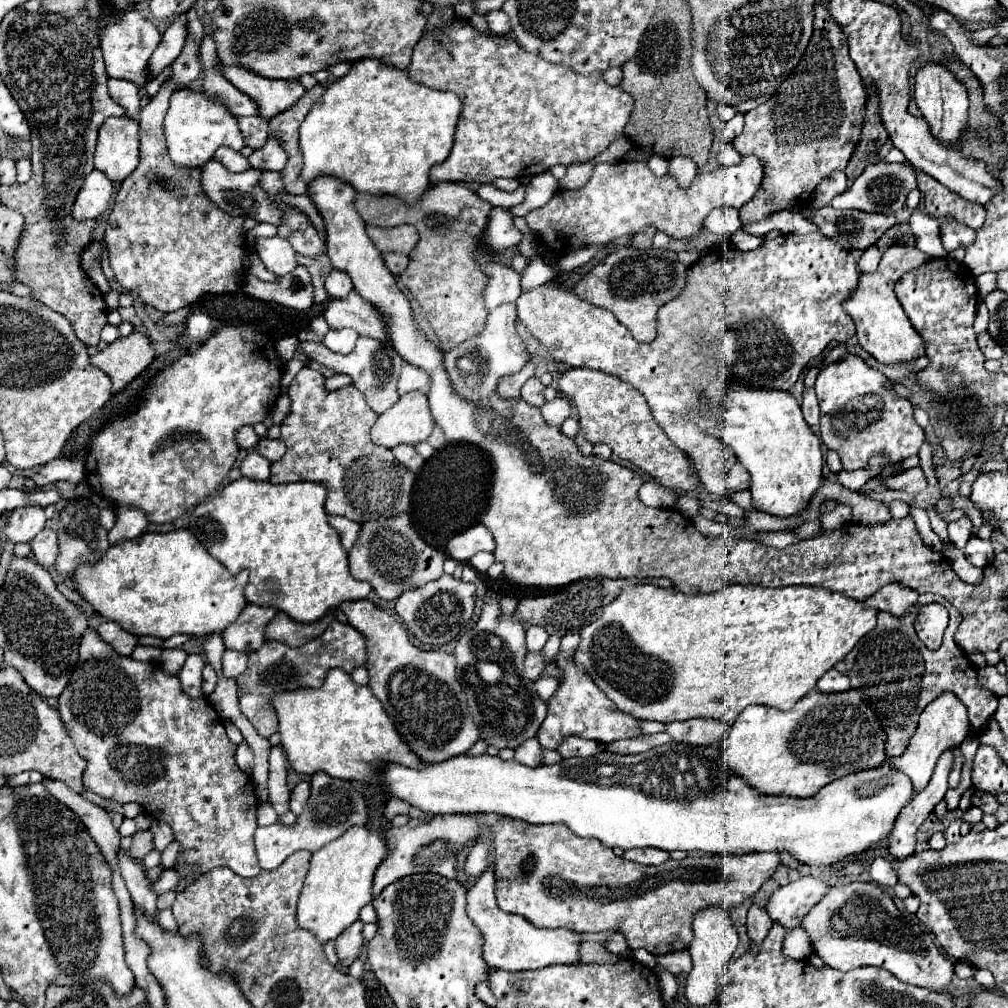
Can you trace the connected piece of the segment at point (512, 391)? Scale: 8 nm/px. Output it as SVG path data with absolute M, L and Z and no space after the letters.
M529 360L517 374L511 374L511 376L503 376L497 384L497 390L499 390L499 396L503 398L519 398L519 390L521 386L525 384L525 380L529 376L535 374L535 362Z

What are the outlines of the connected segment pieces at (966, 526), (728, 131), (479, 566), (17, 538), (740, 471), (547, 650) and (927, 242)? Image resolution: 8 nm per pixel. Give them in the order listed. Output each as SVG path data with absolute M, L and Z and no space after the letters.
M961 518L961 520L955 520L955 522L949 522L947 524L947 530L949 530L949 540L957 546L957 548L965 548L969 536L971 536L971 530L973 530L973 524L969 518Z
M737 114L733 120L729 120L729 122L725 124L725 130L723 130L723 134L721 134L721 142L731 142L741 130L743 130L743 116Z
M479 552L479 554L475 554L475 558L473 558L469 564L471 564L477 572L485 574L485 572L487 572L487 568L489 568L493 562L495 562L493 554L489 554L489 552Z
M25 506L15 508L7 520L5 536L11 542L31 542L37 532L45 528L45 514L41 506Z
M735 464L729 474L727 474L727 488L731 492L735 490L747 490L749 488L749 476L747 476L747 470L741 466L741 464Z
M549 636L549 640L547 640L545 648L541 650L541 652L543 652L543 658L545 658L545 662L551 662L551 660L555 658L557 650L559 650L559 636Z
M913 212L909 218L911 232L917 238L917 248L931 258L945 258L945 248L939 234L939 222L923 212Z

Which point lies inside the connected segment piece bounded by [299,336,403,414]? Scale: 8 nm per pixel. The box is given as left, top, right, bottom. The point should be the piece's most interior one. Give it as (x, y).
(374, 366)

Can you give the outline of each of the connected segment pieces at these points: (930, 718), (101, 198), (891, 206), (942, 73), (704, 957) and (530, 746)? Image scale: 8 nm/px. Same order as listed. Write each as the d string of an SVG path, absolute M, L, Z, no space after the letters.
M943 692L925 708L925 712L919 718L919 728L917 728L915 736L911 738L911 744L907 746L903 756L893 760L893 766L897 770L901 770L903 774L907 774L915 786L915 792L919 792L927 786L927 780L931 778L931 772L935 768L935 760L939 758L939 754L947 748L959 746L963 742L963 738L967 736L969 728L971 726L969 726L969 718L967 718L967 708L963 706L963 702L953 692Z
M99 170L87 174L75 202L71 208L71 216L77 220L97 218L109 208L109 198L113 196L113 182Z
M877 164L877 166L867 166L851 184L849 190L841 192L839 196L833 198L831 206L833 208L857 208L863 212L887 212L895 214L907 198L907 192L915 188L915 176L909 168L903 164Z
M937 62L925 64L917 76L915 76L915 102L927 124L931 126L931 132L947 142L947 144L957 144L961 140L961 134L967 124L967 108L969 108L969 98L967 98L967 88L963 82L955 78L955 74Z
M711 906L701 910L693 920L693 942L689 944L689 954L693 958L693 970L685 982L685 996L691 1006L709 1006L719 1002L723 990L729 986L725 976L727 964L737 948L737 932L731 924L729 912L723 912L719 906Z
M529 738L517 748L515 760L525 766L539 766L541 764L541 746L539 746L537 738Z

